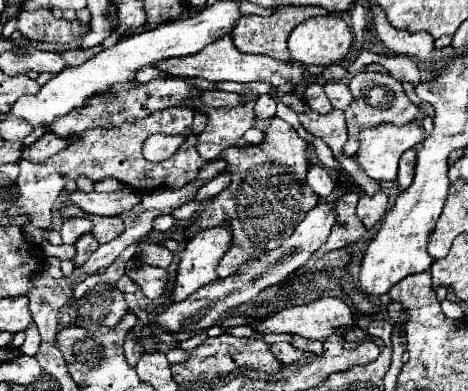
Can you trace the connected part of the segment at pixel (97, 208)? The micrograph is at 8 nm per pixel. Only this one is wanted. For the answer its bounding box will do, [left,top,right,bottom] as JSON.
[69,187,141,215]

